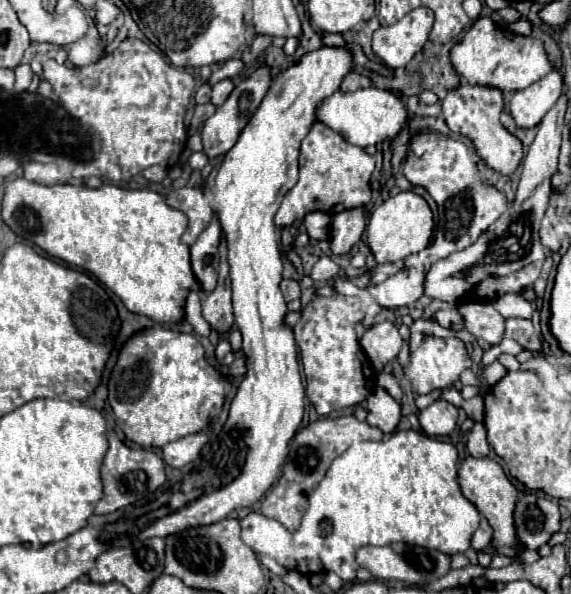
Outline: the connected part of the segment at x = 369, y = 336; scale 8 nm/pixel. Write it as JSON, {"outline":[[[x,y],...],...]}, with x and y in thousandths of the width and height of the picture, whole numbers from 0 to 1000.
{"outline":[[[662,544],[637,561],[630,571],[634,588],[648,601],[658,625],[669,625],[683,608],[690,608],[708,581],[697,551],[687,544]]]}

